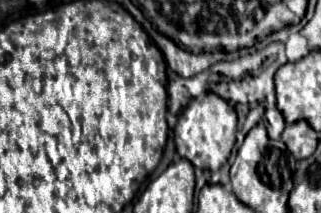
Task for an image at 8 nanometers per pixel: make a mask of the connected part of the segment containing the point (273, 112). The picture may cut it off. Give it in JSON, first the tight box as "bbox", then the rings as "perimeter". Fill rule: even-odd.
{"bbox":[264,108,285,140],"perimeter":[[[269,108],[265,111],[264,117],[269,138],[279,140],[285,128],[285,118],[283,114],[281,114],[277,108]]]}

